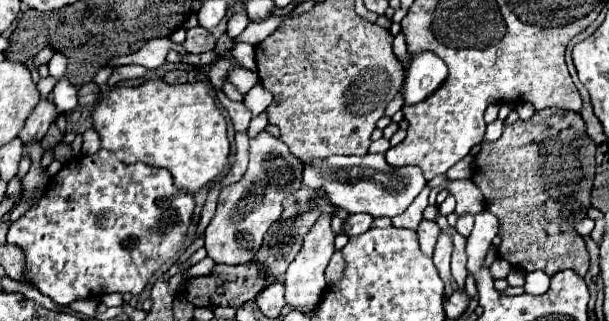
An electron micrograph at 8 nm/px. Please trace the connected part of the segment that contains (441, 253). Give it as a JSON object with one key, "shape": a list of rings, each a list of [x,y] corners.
{"shape":[[[442,233],[438,237],[438,243],[436,243],[436,249],[434,249],[434,257],[432,259],[434,259],[434,265],[436,265],[440,277],[442,277],[444,285],[446,285],[446,291],[444,291],[446,299],[458,289],[458,285],[456,285],[452,273],[450,273],[450,255],[452,255],[452,239],[450,239],[450,235]]]}

